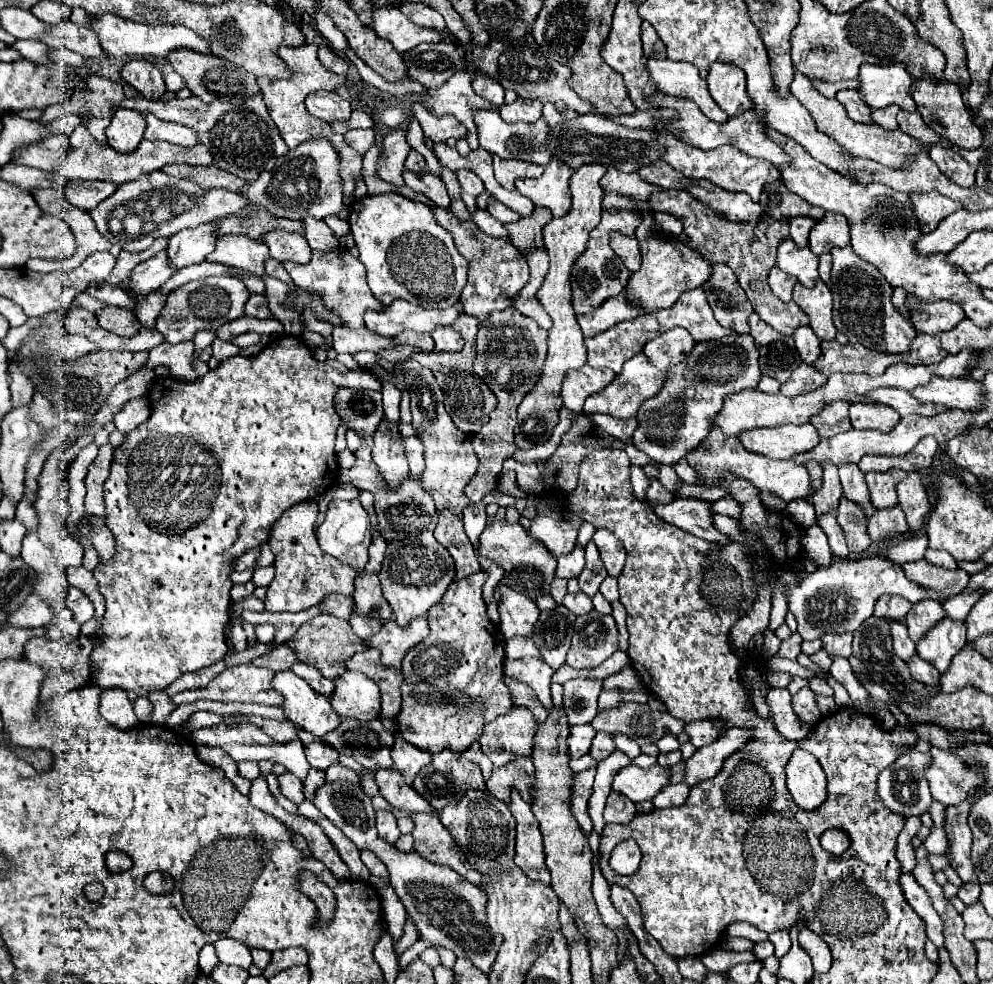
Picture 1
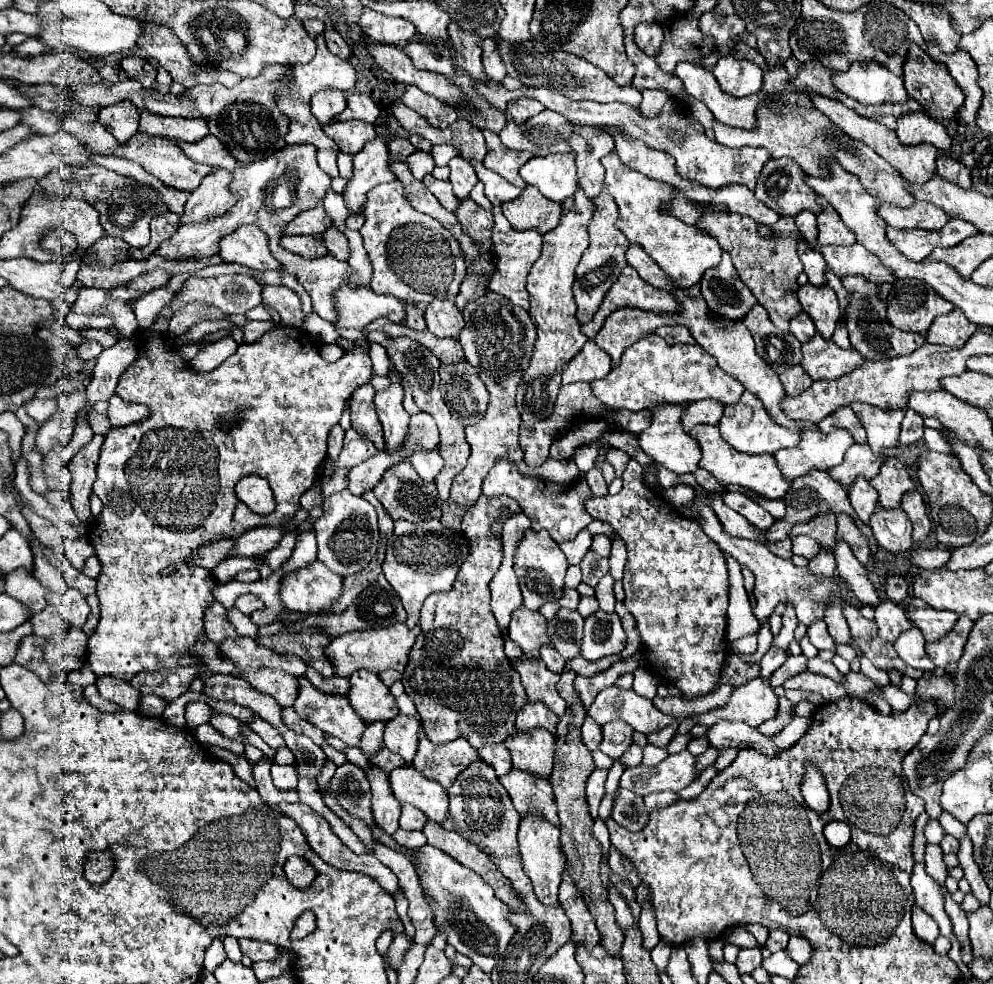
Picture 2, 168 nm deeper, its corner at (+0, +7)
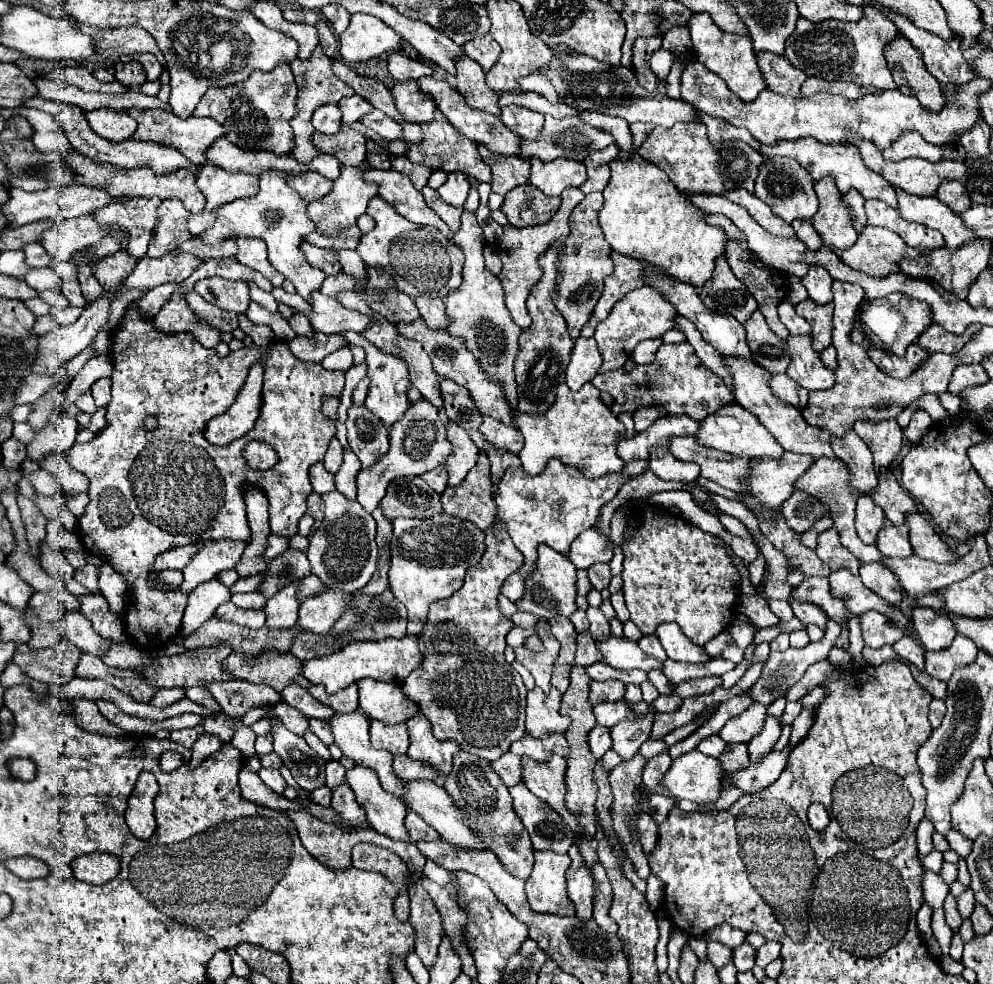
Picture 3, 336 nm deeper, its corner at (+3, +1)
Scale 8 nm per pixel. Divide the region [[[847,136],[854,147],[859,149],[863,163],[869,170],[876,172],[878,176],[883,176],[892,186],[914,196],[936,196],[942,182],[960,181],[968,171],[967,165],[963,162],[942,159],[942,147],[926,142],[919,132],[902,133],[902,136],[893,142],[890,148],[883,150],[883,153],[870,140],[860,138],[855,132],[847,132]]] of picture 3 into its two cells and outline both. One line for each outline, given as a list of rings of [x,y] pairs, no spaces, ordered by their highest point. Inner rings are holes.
[[[906,131],[890,148],[883,150],[882,156],[889,162],[921,158],[934,163],[942,159],[942,147],[926,142],[919,132]]]
[[[847,132],[847,136],[850,142],[854,144],[854,147],[859,149],[863,163],[867,165],[869,170],[876,172],[878,176],[883,176],[892,186],[901,188],[904,192],[908,192],[914,196],[936,196],[937,189],[939,189],[942,182],[947,180],[960,181],[964,179],[965,173],[968,171],[967,165],[963,162],[947,159],[941,159],[940,162],[934,163],[921,158],[909,158],[900,160],[900,162],[889,162],[870,140],[860,138],[855,132]]]

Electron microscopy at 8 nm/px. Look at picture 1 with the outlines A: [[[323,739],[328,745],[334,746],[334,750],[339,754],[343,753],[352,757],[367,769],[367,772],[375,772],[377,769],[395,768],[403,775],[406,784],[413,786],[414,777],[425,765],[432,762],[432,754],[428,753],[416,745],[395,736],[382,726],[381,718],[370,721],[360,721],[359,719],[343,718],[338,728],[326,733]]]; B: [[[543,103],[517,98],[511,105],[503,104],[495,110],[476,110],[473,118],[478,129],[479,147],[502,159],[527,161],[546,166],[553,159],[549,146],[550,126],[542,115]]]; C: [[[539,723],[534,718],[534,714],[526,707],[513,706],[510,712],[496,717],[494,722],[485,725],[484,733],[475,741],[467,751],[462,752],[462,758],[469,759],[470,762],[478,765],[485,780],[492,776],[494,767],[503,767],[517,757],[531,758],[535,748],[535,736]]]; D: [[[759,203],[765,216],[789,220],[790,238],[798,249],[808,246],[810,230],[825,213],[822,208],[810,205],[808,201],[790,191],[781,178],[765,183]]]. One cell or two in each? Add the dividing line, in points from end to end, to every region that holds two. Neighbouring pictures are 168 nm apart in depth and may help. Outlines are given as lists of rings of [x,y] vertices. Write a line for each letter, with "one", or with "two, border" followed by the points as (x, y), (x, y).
A: two, border (395, 736), (390, 750), (393, 767)
B: two, border (498, 109), (499, 114), (508, 122), (519, 120), (533, 122), (542, 116)
C: two, border (479, 741), (481, 750), (495, 765)
D: two, border (788, 219), (792, 216), (804, 215), (817, 221)

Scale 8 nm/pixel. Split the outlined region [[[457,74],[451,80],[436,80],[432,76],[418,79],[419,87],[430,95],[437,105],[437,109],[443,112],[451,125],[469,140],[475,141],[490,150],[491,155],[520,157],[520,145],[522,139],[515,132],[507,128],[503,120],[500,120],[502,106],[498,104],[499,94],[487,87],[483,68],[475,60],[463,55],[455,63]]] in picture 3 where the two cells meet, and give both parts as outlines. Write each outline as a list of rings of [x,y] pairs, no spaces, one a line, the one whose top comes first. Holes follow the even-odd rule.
[[[463,55],[455,63],[457,74],[452,78],[460,96],[463,96],[465,104],[469,108],[481,110],[494,116],[500,117],[502,106],[498,104],[499,94],[487,87],[483,68],[475,60]]]
[[[427,76],[418,79],[418,84],[423,92],[432,97],[435,101],[435,105],[437,105],[437,109],[443,112],[444,116],[449,119],[449,122],[456,131],[459,131],[467,139],[485,146],[490,150],[491,155],[495,157],[500,155],[520,157],[522,139],[520,139],[519,135],[515,135],[515,132],[508,129],[503,120],[500,120],[500,117],[481,110],[469,108],[469,106],[465,104],[463,96],[459,95],[459,92],[457,92],[451,80],[436,80],[432,76]]]

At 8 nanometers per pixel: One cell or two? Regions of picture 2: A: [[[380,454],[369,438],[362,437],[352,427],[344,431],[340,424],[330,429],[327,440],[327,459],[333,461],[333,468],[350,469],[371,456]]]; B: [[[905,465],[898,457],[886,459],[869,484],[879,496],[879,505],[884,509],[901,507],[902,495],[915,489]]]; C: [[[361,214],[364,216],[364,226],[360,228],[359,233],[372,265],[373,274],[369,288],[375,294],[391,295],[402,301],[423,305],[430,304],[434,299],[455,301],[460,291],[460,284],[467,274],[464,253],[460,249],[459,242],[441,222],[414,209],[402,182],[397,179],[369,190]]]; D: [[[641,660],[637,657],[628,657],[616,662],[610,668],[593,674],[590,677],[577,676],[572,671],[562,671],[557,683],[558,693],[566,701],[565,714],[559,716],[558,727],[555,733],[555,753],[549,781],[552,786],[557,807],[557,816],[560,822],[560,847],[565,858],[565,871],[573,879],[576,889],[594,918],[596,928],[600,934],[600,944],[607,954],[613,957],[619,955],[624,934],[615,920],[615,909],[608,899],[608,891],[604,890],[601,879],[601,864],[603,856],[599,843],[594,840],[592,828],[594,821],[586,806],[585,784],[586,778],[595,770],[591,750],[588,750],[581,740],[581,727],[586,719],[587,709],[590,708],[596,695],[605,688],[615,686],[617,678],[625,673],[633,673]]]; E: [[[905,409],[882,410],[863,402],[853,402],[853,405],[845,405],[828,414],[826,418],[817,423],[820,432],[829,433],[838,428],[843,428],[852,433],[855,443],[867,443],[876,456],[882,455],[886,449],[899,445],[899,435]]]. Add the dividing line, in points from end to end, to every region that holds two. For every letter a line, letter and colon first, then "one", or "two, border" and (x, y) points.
A: two, border (345, 431), (339, 454), (333, 461)
B: one
C: one
D: two, border (577, 676), (573, 680), (573, 690), (586, 709)
E: two, border (851, 405), (853, 413), (864, 429), (867, 442)

